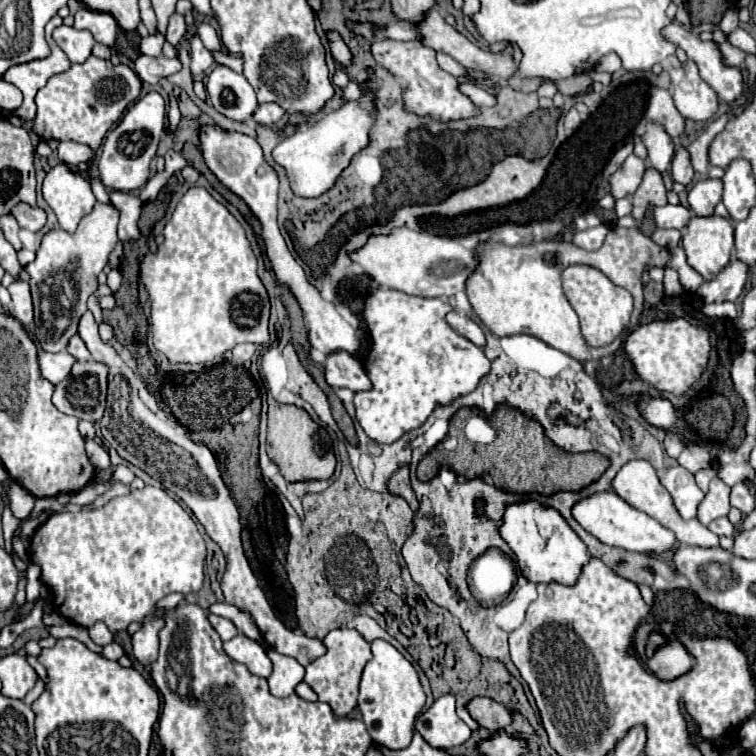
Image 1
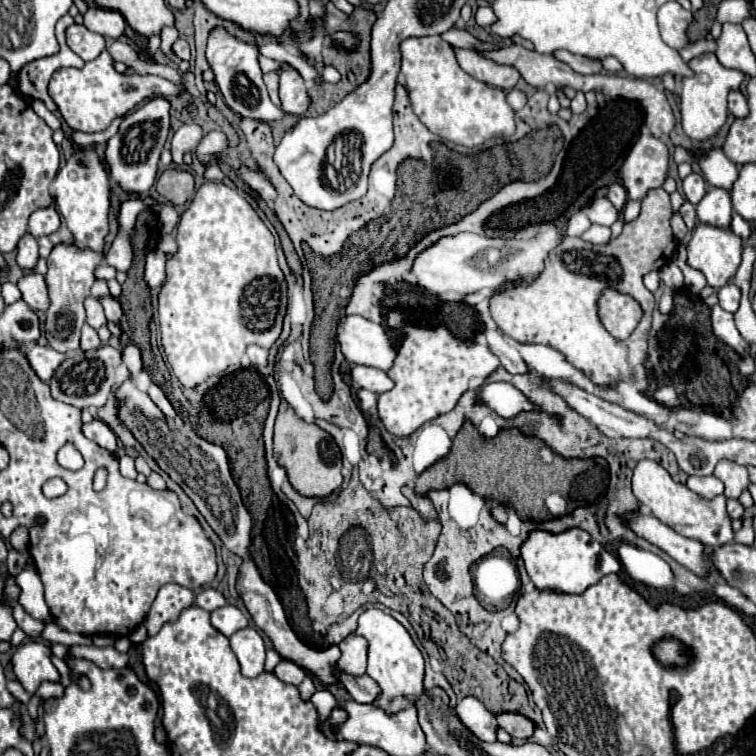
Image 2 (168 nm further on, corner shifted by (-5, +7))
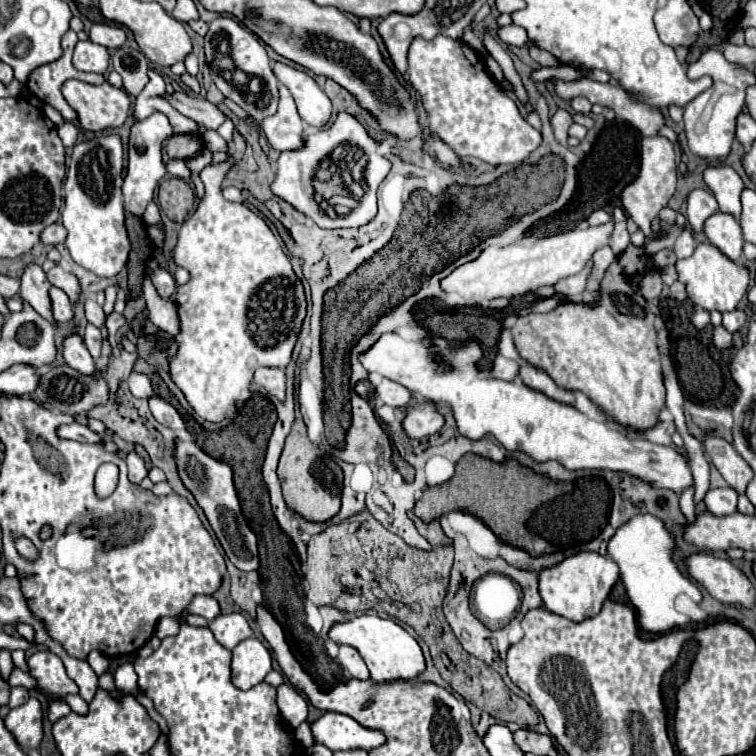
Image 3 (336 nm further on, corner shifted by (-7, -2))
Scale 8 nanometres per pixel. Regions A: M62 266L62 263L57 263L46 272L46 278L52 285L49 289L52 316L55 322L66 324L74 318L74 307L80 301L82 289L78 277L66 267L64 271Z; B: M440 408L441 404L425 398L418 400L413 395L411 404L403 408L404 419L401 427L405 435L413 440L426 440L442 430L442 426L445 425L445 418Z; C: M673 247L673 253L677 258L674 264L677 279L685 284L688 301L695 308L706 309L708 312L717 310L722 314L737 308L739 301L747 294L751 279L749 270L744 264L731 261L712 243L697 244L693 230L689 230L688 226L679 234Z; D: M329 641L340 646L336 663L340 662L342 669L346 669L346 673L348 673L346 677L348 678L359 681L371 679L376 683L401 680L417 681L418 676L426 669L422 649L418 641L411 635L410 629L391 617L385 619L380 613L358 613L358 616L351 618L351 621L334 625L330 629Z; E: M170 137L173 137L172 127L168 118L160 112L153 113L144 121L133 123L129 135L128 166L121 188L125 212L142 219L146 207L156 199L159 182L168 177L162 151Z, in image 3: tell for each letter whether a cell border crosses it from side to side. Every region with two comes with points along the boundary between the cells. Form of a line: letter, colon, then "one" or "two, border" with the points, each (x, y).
A: two, border (52, 286), (57, 286), (68, 297), (73, 308)
B: one
C: two, border (697, 244), (688, 256), (677, 259)
D: two, border (340, 646), (347, 644), (356, 649), (368, 669), (369, 678)
E: one

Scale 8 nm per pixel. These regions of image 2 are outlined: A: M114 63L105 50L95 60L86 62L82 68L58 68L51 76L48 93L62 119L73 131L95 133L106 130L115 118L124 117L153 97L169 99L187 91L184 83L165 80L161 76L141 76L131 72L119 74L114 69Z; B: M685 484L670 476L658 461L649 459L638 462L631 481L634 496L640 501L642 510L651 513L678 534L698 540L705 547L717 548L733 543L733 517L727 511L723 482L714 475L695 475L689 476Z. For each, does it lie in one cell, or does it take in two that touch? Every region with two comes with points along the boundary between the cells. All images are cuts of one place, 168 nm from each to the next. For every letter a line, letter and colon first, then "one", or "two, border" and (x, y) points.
A: one
B: two, border (686, 485), (701, 497), (712, 498), (720, 494), (722, 495)

